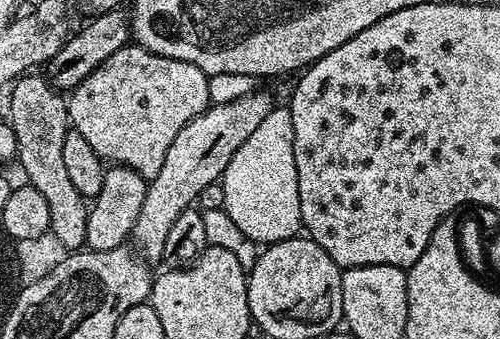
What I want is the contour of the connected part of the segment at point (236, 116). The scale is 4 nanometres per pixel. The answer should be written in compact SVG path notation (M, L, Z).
M254 91L233 102L210 104L209 108L195 115L195 119L191 119L179 135L175 135L171 147L167 147L167 156L163 159L163 167L159 167L159 175L151 178L145 186L143 207L139 211L139 219L135 219L131 241L146 262L160 262L163 246L167 243L167 231L171 231L175 219L179 219L181 212L196 202L193 200L204 189L212 185L214 188L220 182L227 163L231 163L231 155L247 143L255 127L267 119L274 107L271 94Z

